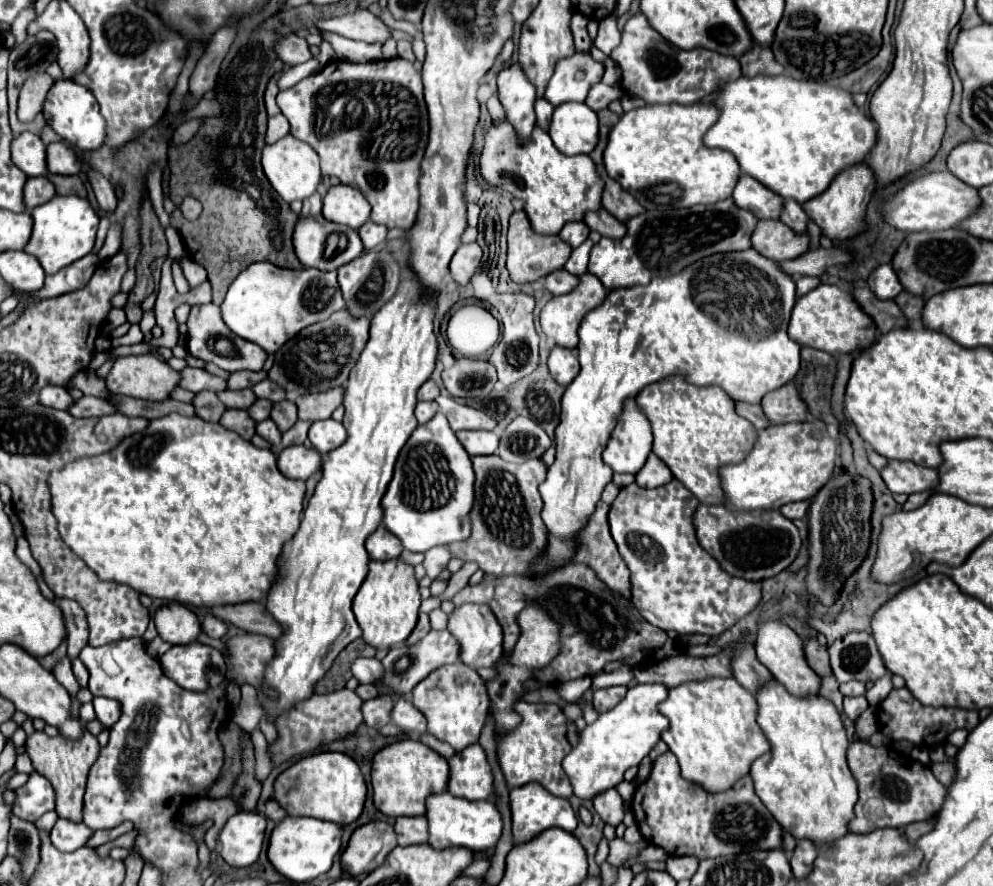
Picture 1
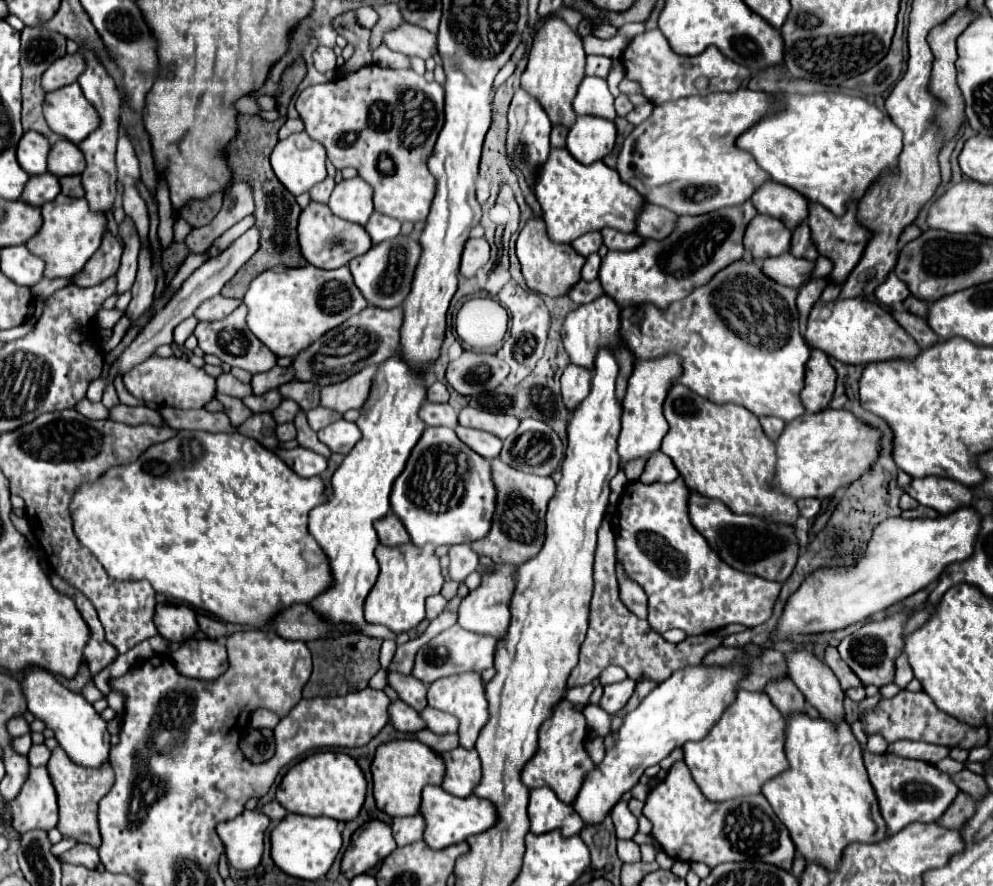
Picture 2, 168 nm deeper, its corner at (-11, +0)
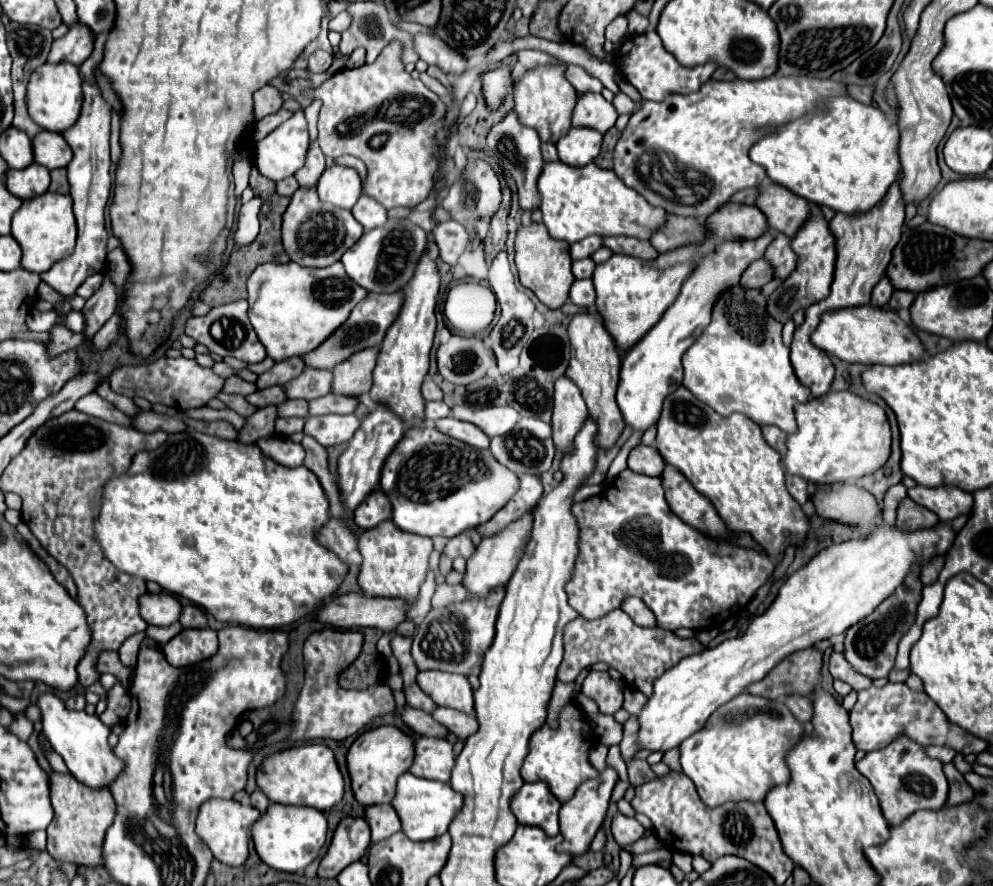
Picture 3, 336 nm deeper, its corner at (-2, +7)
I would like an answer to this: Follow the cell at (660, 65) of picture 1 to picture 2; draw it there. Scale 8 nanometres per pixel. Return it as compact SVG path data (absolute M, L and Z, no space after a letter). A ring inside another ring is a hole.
M651 29L651 31L637 35L627 45L621 61L625 67L625 77L631 81L637 81L643 89L643 95L653 105L677 101L677 99L691 97L691 95L733 93L741 87L741 83L745 79L751 77L751 71L747 67L727 59L717 47L707 47L697 57L687 57L687 55L675 53L659 29Z

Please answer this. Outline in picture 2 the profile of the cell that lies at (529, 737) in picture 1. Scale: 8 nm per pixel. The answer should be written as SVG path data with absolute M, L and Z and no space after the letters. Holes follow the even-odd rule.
M561 699L553 707L553 717L545 719L543 725L539 727L539 747L535 755L525 763L521 771L521 781L525 787L535 789L535 787L551 787L555 795L563 803L573 803L585 775L593 769L593 761L587 755L583 741L585 741L587 729L585 729L585 717L583 713L575 711L573 705L567 699Z

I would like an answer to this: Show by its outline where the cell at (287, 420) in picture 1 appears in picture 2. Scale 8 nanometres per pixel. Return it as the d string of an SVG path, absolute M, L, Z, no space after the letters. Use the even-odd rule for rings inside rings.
M301 409L299 411L299 415L295 417L295 427L297 427L297 443L301 445L301 447L307 447L307 449L313 449L315 453L319 453L319 455L323 455L323 457L327 457L329 459L329 455L331 455L331 451L317 439L317 433L315 431L311 431L311 427L307 425L307 415L305 415L305 411Z

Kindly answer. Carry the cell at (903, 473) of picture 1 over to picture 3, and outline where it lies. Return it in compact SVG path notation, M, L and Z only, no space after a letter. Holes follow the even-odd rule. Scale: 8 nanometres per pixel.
M916 486L908 490L908 496L922 504L924 508L932 510L940 522L952 522L956 516L970 514L972 512L972 494L964 492L954 486L938 486L938 488L926 488Z

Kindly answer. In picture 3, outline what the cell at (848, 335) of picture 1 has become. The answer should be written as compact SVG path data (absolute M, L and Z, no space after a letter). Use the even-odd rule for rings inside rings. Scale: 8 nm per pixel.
M856 306L842 308L834 312L826 312L822 316L822 324L812 334L814 346L836 356L844 362L860 362L860 364L904 364L924 360L924 346L916 332L904 322L894 310L872 308L872 306Z

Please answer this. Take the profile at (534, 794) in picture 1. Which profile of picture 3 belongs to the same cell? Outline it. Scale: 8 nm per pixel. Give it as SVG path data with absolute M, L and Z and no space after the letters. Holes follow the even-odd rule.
M546 782L524 784L512 800L512 812L520 824L540 826L548 836L556 836L560 802Z

